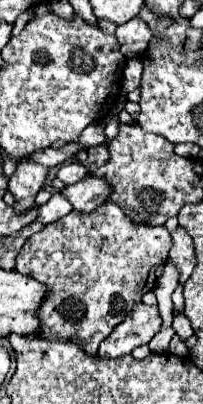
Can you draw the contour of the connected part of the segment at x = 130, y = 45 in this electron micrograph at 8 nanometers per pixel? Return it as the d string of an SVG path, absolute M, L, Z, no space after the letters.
M135 16L133 20L129 20L129 24L117 26L115 36L121 44L121 52L125 58L139 58L149 46L151 30L139 16Z

